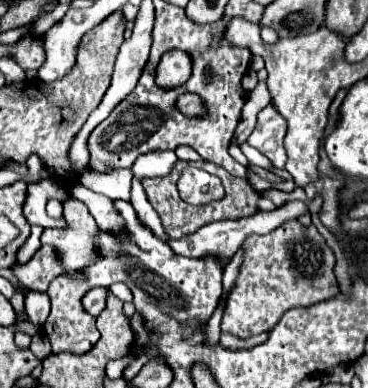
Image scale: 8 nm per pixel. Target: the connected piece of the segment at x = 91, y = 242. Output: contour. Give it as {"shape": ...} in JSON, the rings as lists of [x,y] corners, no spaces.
{"shape":[[[67,199],[63,203],[63,217],[67,219],[67,229],[45,229],[41,243],[59,247],[59,257],[67,269],[83,269],[91,265],[97,257],[97,223],[91,217],[85,203],[77,199]]]}

